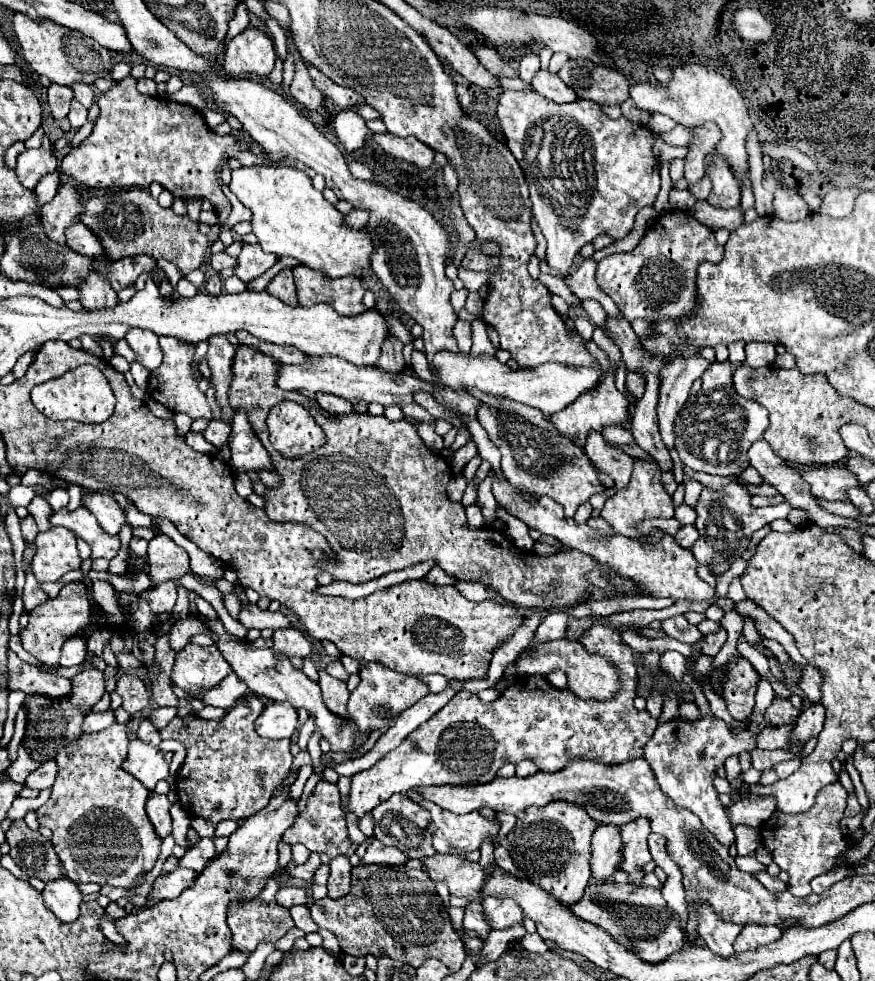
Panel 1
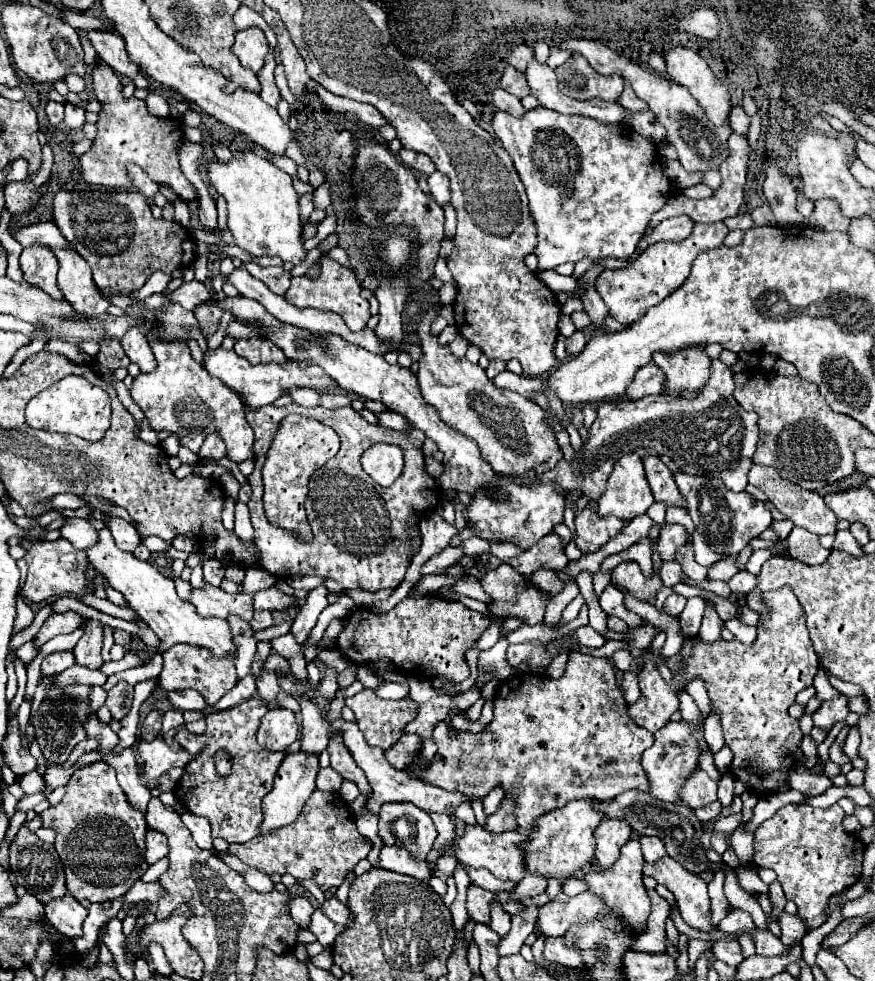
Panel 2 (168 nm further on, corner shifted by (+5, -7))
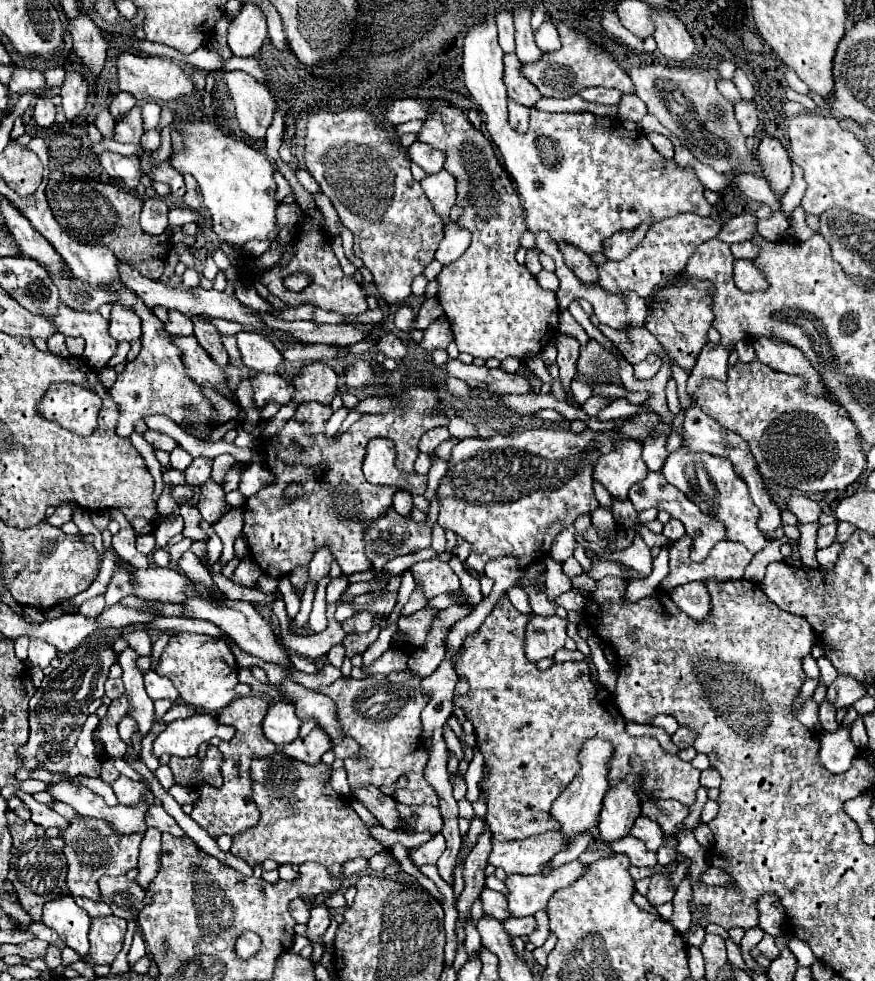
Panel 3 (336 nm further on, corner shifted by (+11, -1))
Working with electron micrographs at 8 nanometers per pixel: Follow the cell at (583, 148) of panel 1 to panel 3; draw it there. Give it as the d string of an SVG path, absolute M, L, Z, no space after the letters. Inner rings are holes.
M489 16L481 24L467 30L463 40L463 74L465 86L481 106L485 124L493 142L499 146L505 168L511 178L515 178L517 192L525 206L527 228L537 232L549 232L553 240L567 240L587 254L601 252L603 240L611 238L621 230L635 230L643 220L661 222L663 218L693 212L697 216L709 216L711 204L705 200L705 186L699 182L691 168L677 166L675 160L663 158L651 142L639 130L625 130L617 118L595 116L591 112L543 112L531 110L531 124L527 134L517 134L507 122L508 95L503 84L504 52L497 42L495 16Z

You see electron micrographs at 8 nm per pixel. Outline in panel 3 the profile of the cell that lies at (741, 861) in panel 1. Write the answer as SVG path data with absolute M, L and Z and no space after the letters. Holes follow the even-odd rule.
M765 933L763 939L750 951L750 954L754 959L765 956L773 961L780 954L780 950L775 945L775 938Z

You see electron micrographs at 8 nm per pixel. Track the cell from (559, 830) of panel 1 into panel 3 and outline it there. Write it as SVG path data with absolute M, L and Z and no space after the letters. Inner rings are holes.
M591 738L585 740L585 744L581 746L579 752L579 764L581 770L575 776L575 780L559 794L559 798L553 802L553 818L561 824L561 832L569 838L593 830L597 824L597 816L601 812L601 804L603 804L603 796L609 790L609 782L607 782L607 772L609 772L609 760L613 756L613 744L605 742L601 738Z

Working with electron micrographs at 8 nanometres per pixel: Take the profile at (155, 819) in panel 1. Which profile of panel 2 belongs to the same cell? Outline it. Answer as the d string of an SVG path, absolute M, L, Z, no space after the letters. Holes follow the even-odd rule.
M147 830L145 844L147 844L145 858L149 864L167 856L167 838L163 838L163 834L159 834L159 830Z

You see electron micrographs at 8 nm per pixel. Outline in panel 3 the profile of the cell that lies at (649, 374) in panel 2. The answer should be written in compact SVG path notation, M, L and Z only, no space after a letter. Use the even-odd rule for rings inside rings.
M649 354L643 362L635 364L635 376L639 380L649 380L649 378L653 378L659 372L661 364L663 364L663 360L657 354Z

